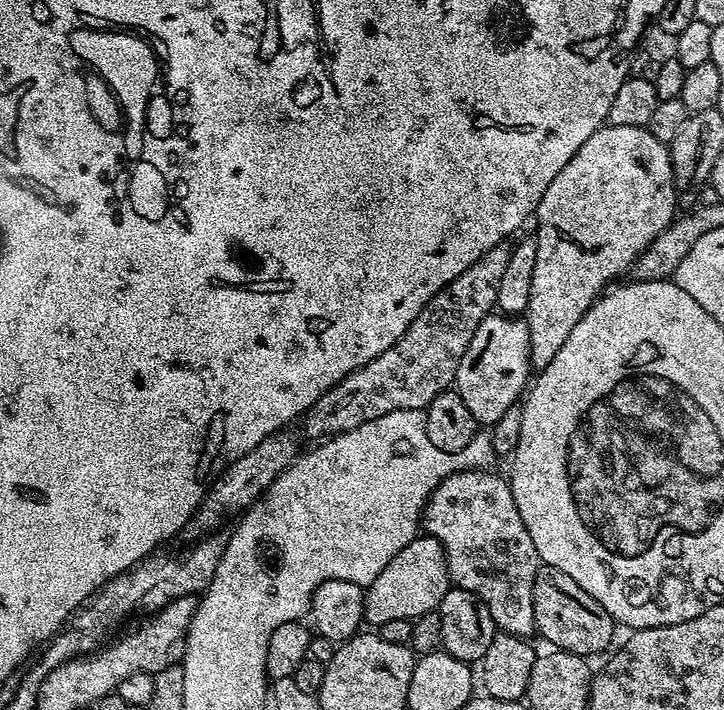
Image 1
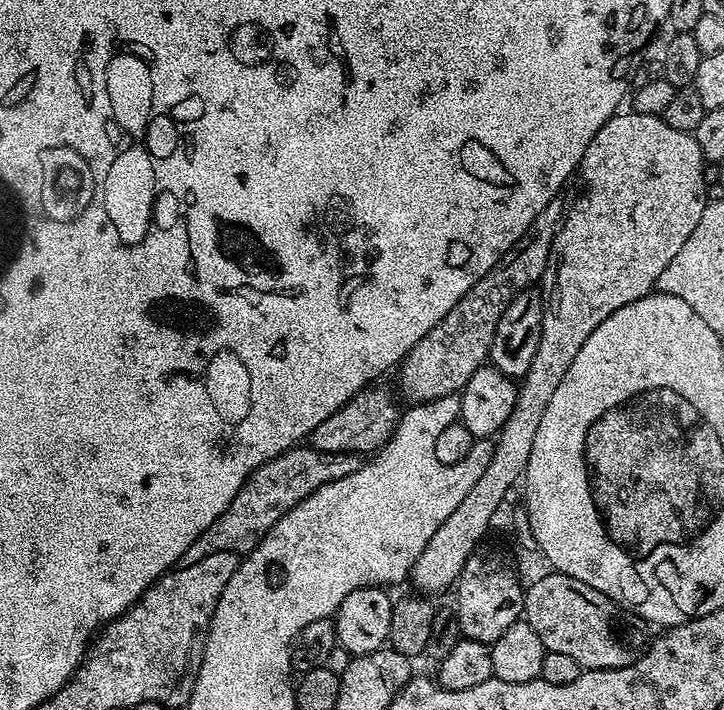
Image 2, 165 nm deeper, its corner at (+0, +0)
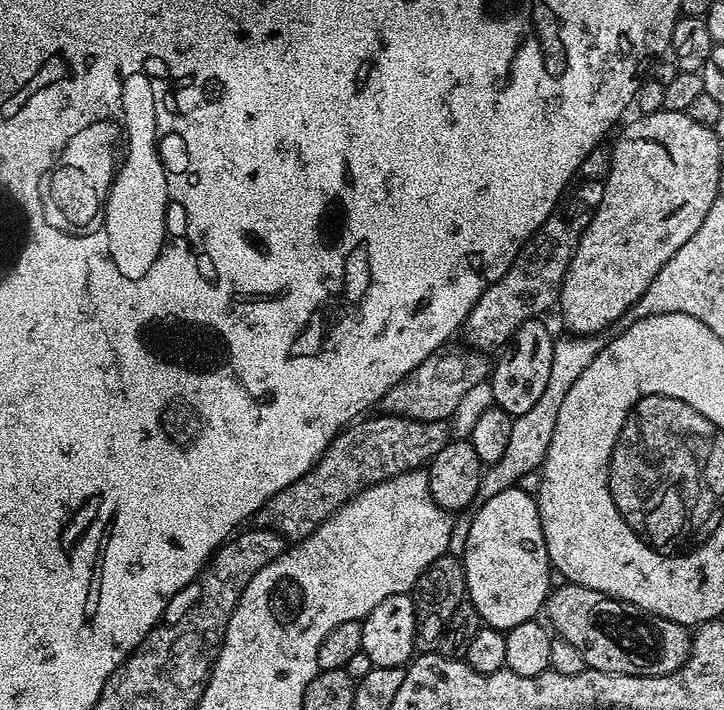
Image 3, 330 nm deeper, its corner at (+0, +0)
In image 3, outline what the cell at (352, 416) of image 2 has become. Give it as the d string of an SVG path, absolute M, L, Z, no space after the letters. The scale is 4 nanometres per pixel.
M467 346L451 348L427 356L417 368L406 374L406 378L402 378L402 382L395 384L381 398L379 407L389 416L405 416L411 420L444 422L455 417L456 407L458 402L462 402L463 395L473 386L478 386L478 382L489 379L490 360L485 353Z

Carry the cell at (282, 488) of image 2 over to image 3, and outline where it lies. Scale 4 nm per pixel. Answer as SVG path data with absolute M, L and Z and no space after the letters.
M369 415L359 422L353 422L338 433L321 454L319 462L306 475L298 478L298 482L290 482L290 486L284 490L278 490L274 498L260 507L254 517L255 523L261 528L272 528L285 541L305 540L318 524L333 516L362 489L403 472L423 469L450 439L449 425L439 420L379 415Z

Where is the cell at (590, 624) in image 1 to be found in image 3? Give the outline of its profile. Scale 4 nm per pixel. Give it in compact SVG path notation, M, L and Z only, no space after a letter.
M567 582L561 585L561 588L553 587L548 593L547 623L559 639L572 643L582 653L584 663L591 671L668 676L684 664L693 637L685 625L652 616L638 606L603 596L598 590Z

